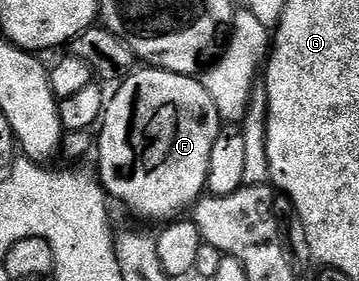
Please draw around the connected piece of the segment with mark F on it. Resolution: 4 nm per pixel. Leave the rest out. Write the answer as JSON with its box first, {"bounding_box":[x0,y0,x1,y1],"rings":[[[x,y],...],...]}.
{"bounding_box":[96,67,224,222],"rings":[[[142,67],[130,74],[125,81],[117,86],[118,89],[114,93],[114,98],[107,100],[104,105],[104,112],[100,122],[100,130],[96,137],[96,154],[98,153],[98,169],[97,176],[102,182],[103,189],[111,198],[114,197],[118,201],[123,201],[132,212],[138,217],[143,217],[146,221],[162,221],[169,222],[171,219],[177,218],[179,215],[191,208],[207,192],[206,180],[208,179],[208,158],[212,155],[212,143],[216,143],[218,133],[222,130],[224,124],[221,117],[216,111],[216,103],[212,103],[208,91],[202,85],[201,80],[197,76],[185,77],[179,73],[169,73],[157,67]]]}

